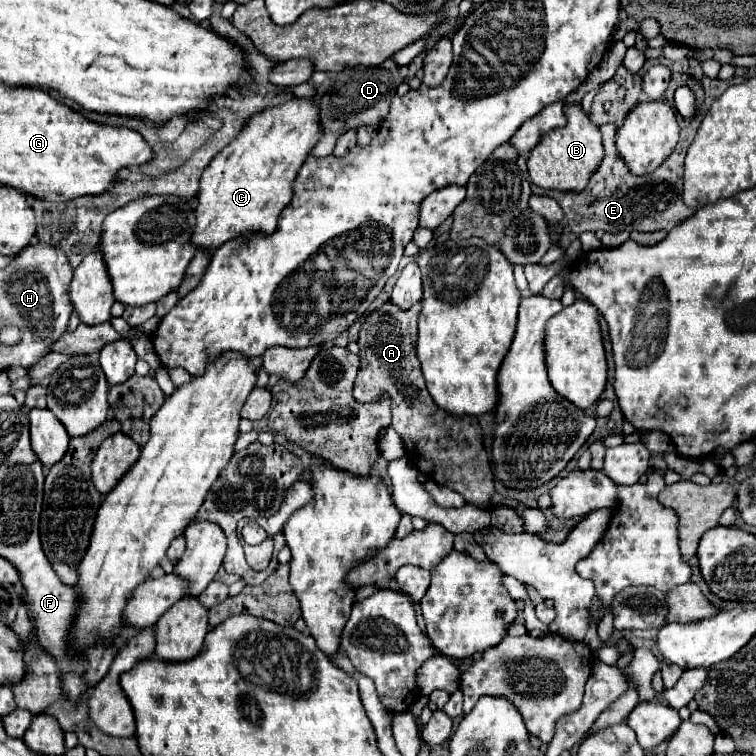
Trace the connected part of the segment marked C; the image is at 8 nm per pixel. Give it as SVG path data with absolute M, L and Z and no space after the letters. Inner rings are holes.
M291 98L285 104L255 114L247 122L247 126L239 132L239 136L229 146L225 146L201 174L197 192L199 204L195 208L197 222L193 230L193 246L213 252L217 246L223 246L225 242L235 238L249 238L251 234L257 232L271 234L277 226L281 210L293 198L293 180L319 138L321 138L319 106L311 98Z

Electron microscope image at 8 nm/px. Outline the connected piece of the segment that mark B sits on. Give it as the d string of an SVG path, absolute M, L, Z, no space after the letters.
M571 104L565 108L567 126L553 130L543 136L543 140L535 146L535 150L527 158L529 178L539 188L561 190L561 192L581 192L589 184L591 176L599 168L603 160L603 142L599 128L583 114L579 104Z

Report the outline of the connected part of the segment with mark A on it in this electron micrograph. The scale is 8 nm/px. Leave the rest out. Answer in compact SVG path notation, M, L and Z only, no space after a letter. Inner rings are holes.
M385 302L381 308L377 308L373 314L367 316L367 320L361 326L359 332L359 358L361 358L361 368L355 380L353 396L357 402L377 402L381 400L383 394L389 394L391 400L391 412L393 412L393 422L391 426L403 436L407 458L415 464L415 468L421 474L427 474L429 480L433 480L439 486L447 486L455 492L459 492L469 504L477 508L487 508L491 504L491 498L495 496L495 484L493 484L493 470L491 470L491 460L489 454L483 446L481 438L481 428L473 416L453 416L441 410L431 394L425 388L423 372L419 366L419 360L415 356L415 344L411 338L417 338L417 316L421 310L421 302L415 304L411 310L401 310L393 302Z

